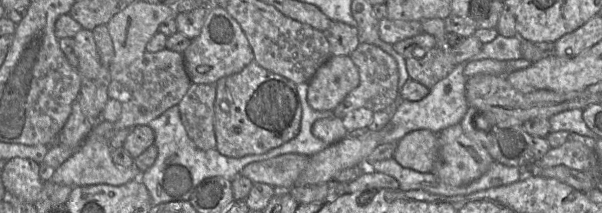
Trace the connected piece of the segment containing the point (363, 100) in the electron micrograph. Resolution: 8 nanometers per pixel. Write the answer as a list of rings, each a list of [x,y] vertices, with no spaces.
[[[360,42],[349,57],[358,69],[359,85],[333,109],[334,115],[343,119],[349,112],[359,108],[372,112],[388,109],[399,97],[399,73],[394,58],[380,47],[364,42]]]

